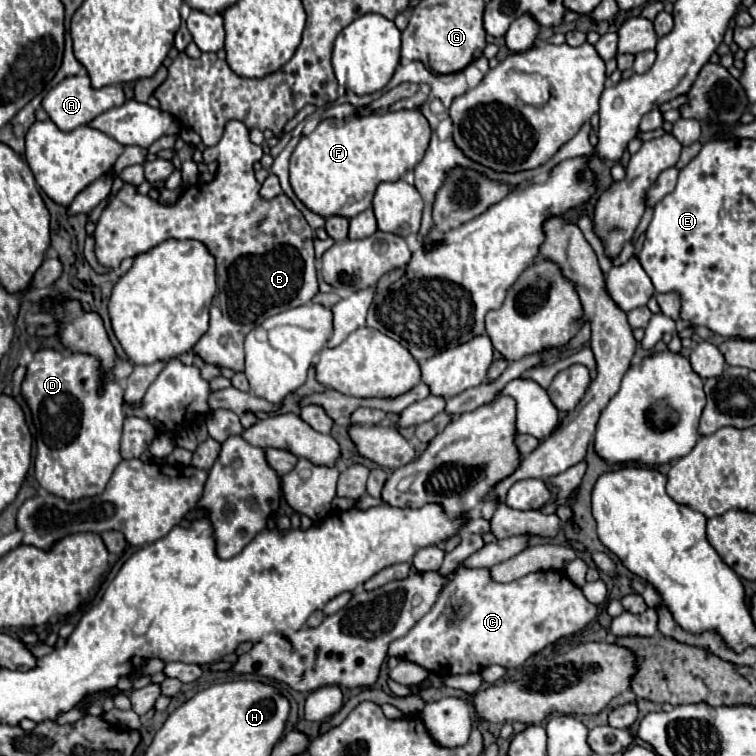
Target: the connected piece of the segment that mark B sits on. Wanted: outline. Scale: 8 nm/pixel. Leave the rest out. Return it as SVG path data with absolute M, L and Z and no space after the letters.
M230 120L224 128L224 136L216 146L204 148L204 162L210 164L216 160L218 174L212 182L200 182L190 186L178 202L160 204L150 196L140 196L134 186L124 184L124 188L110 200L104 208L96 232L94 232L94 252L100 264L108 268L118 268L124 258L134 258L158 246L164 240L200 240L208 252L216 260L216 284L218 284L218 300L220 308L212 306L210 312L210 328L192 348L198 356L208 364L216 364L220 368L232 368L234 372L244 370L244 348L242 340L254 324L258 324L264 316L272 316L282 308L296 308L298 304L306 304L318 292L318 274L314 264L314 232L300 214L300 210L292 204L286 194L278 194L272 200L264 200L260 196L260 182L254 178L254 162L262 158L262 146L256 146L248 138L248 128L240 120Z

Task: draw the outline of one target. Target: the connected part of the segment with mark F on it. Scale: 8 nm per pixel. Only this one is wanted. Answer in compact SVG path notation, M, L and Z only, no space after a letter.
M400 110L400 112L384 112L382 116L362 116L362 118L342 118L342 120L322 120L318 128L302 136L296 150L290 158L290 184L298 200L314 214L322 218L344 216L352 218L366 208L372 206L374 190L380 182L396 182L408 170L422 160L426 152L426 144L430 142L430 124L422 116L420 110Z

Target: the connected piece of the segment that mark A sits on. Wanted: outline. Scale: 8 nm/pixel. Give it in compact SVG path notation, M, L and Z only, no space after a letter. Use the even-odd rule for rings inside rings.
M72 76L72 78L64 78L58 86L54 86L42 100L42 108L46 110L46 114L50 116L50 120L62 130L62 132L72 132L78 126L86 126L90 124L96 116L100 116L102 112L122 106L124 104L124 92L120 86L104 86L100 90L90 86L90 78L88 76Z

